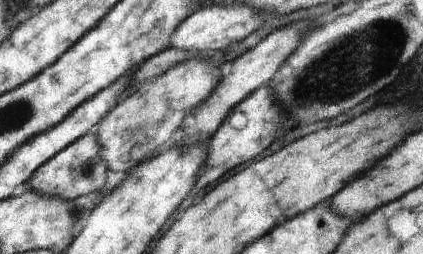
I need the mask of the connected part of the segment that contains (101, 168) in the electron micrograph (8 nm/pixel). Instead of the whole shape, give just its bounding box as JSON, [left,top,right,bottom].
[30,132,109,200]

